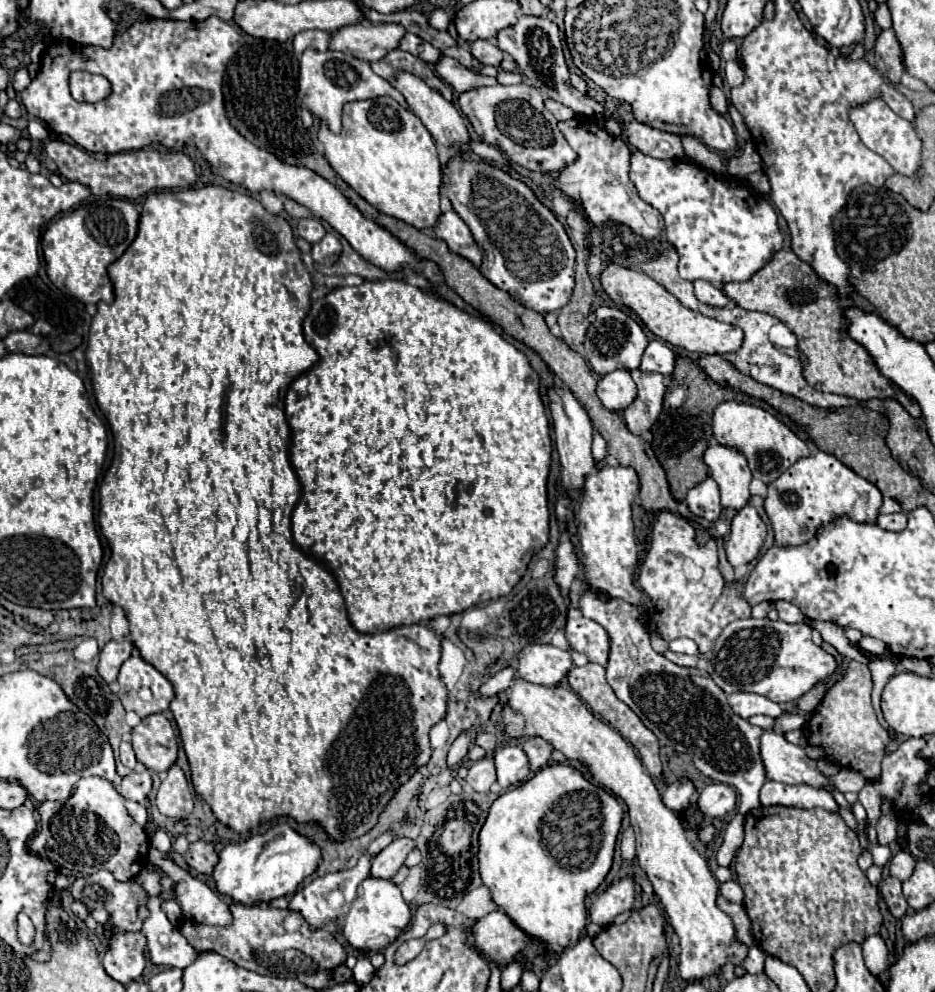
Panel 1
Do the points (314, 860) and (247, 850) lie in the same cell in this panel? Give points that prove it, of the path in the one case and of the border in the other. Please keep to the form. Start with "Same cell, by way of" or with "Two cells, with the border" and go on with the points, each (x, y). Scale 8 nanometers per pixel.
Same cell, by way of (271, 865), (251, 883)

